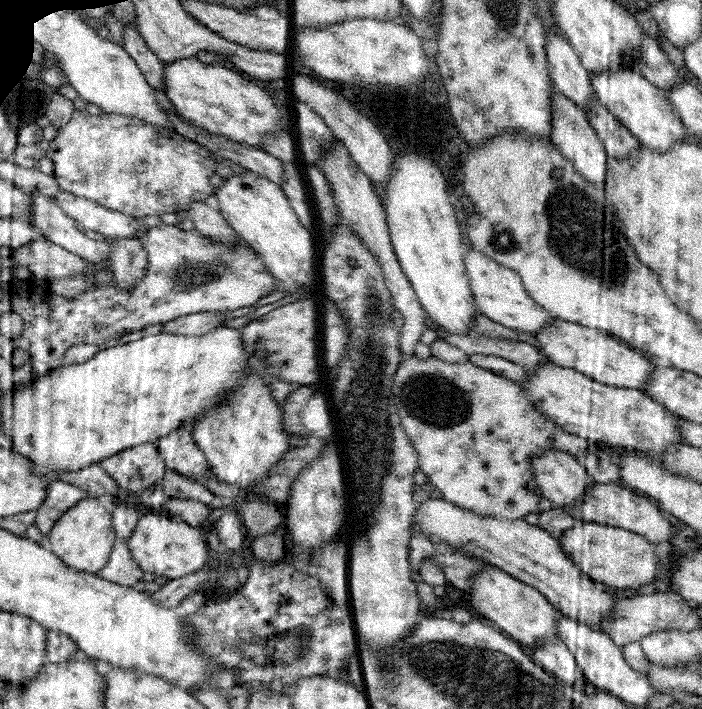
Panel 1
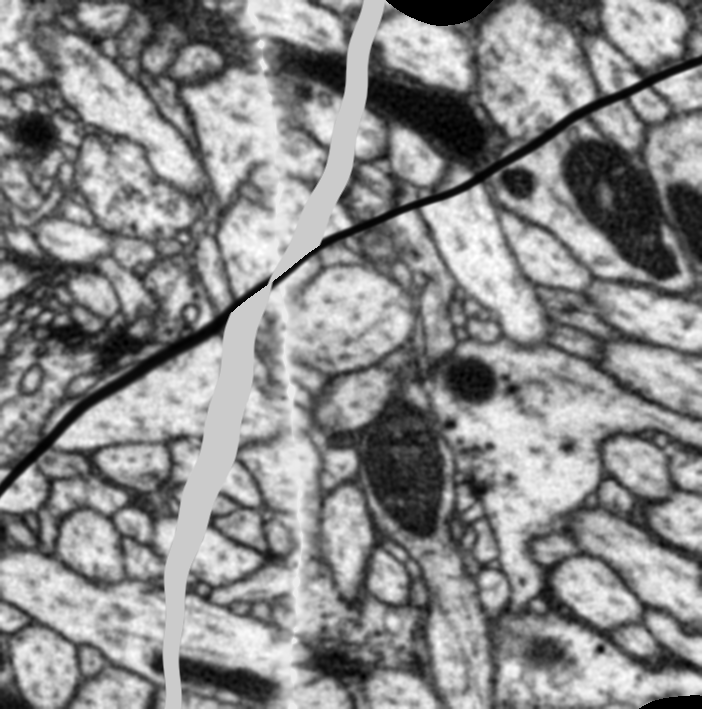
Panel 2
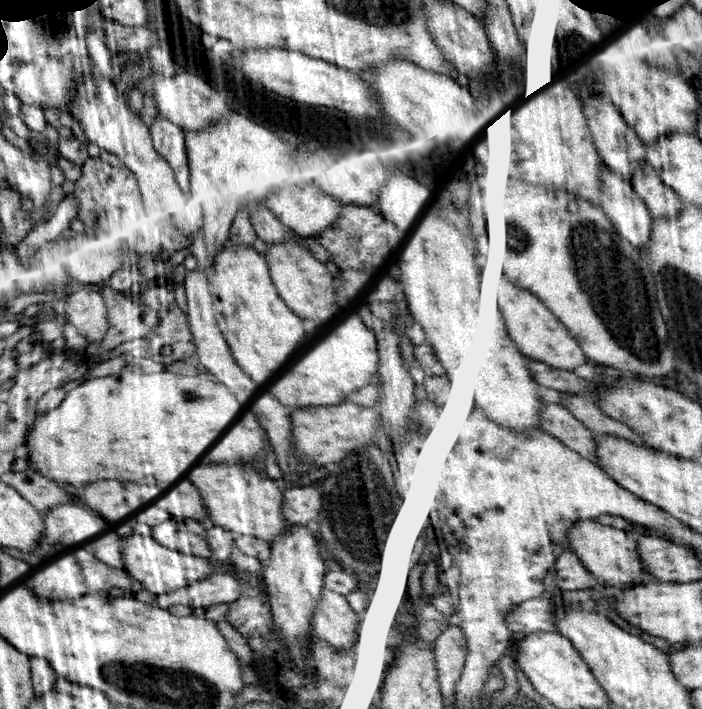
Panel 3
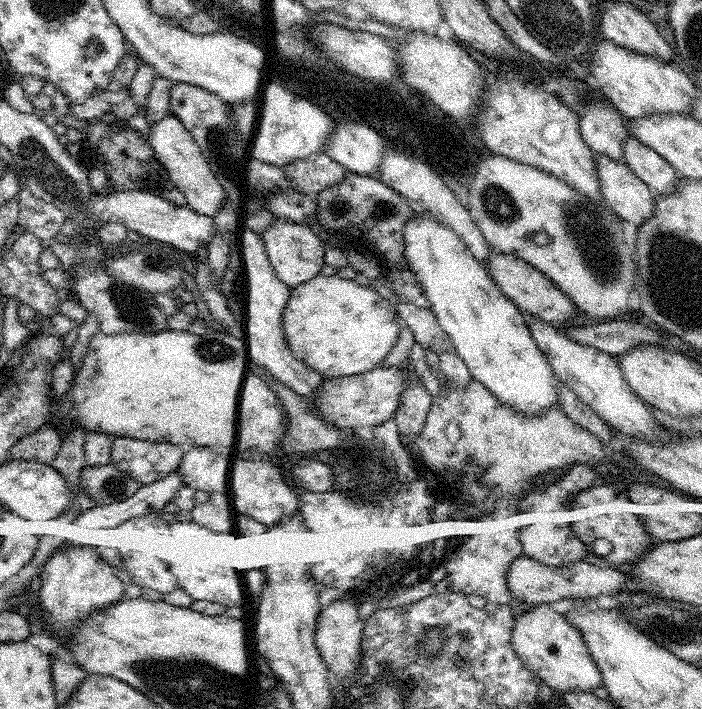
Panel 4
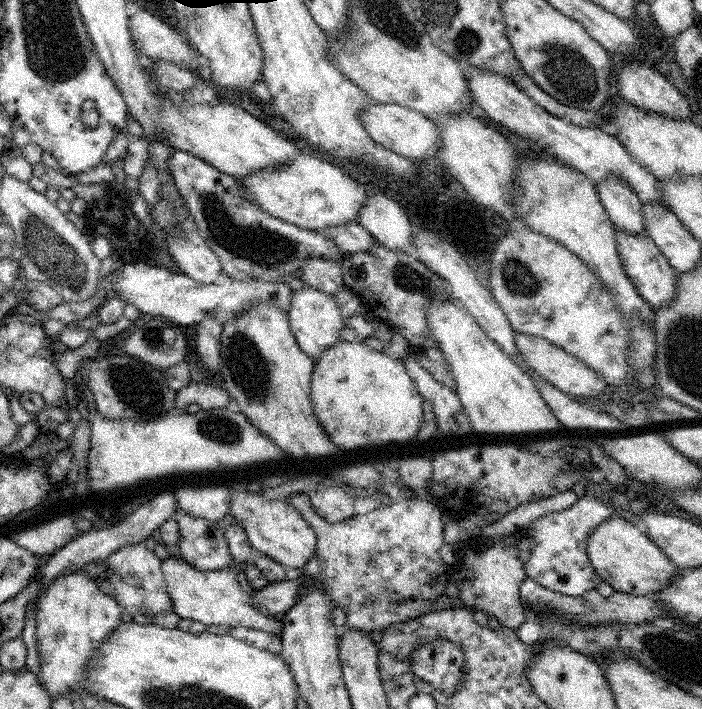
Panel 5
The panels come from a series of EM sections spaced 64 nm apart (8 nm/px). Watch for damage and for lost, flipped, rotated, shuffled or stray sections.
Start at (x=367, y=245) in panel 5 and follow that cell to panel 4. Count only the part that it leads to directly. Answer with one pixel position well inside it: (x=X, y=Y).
(x=310, y=177)

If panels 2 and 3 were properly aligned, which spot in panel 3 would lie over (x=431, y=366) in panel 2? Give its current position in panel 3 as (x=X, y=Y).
(x=388, y=409)

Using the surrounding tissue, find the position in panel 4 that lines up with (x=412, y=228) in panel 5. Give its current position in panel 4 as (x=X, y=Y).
(x=395, y=162)

